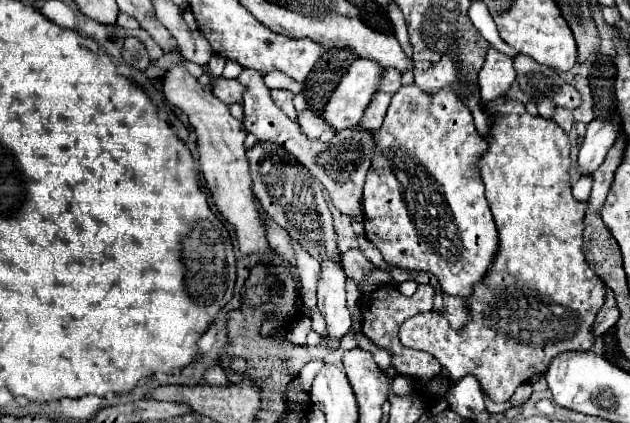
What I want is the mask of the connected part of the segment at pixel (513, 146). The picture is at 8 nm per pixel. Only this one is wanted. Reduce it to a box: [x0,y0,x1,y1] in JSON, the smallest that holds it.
[400,97,606,403]

